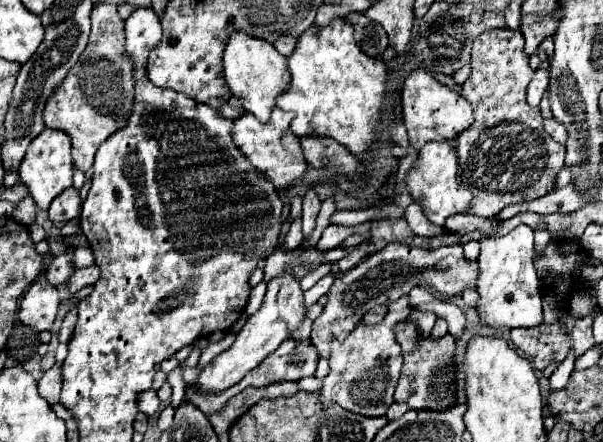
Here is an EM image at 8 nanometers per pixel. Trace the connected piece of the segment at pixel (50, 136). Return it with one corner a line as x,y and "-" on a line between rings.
45,128
33,142
29,144
21,164
19,164
19,178
31,192
35,204
43,210
49,208
51,200
59,196
65,188
69,188
71,182
71,172
73,172
73,162
71,162
71,152
69,152
69,136
63,130
53,130

